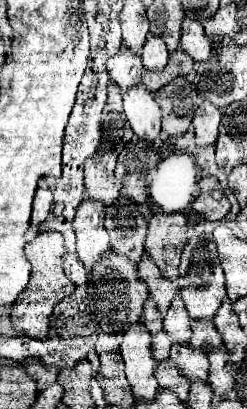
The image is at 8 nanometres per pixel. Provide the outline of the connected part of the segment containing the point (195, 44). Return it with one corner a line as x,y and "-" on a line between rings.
183,17
183,35
181,35
181,49
187,51
197,63
207,61
211,53
211,41
203,31
203,21

